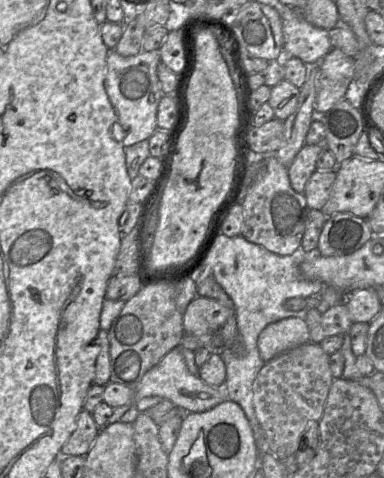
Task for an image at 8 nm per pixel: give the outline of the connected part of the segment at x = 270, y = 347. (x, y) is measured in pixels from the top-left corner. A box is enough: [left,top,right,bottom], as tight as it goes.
[259,317,310,362]

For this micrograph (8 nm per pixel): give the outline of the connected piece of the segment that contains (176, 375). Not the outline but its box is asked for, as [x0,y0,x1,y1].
[134,346,228,413]

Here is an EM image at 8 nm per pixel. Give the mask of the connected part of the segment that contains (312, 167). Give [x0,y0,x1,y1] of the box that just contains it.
[288,144,324,194]

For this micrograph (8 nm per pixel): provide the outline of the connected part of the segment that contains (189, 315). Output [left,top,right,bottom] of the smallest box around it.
[183,296,235,336]

